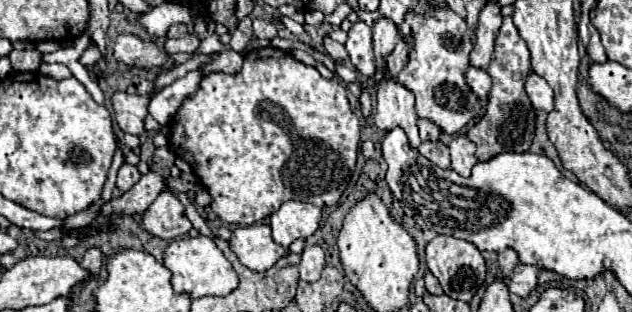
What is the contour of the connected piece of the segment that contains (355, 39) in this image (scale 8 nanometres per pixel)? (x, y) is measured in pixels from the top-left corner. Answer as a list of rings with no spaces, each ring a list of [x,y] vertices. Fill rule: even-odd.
[[[364,22],[352,24],[348,32],[348,42],[344,44],[350,56],[352,66],[364,76],[370,78],[374,74],[374,52],[372,52],[372,32]]]

